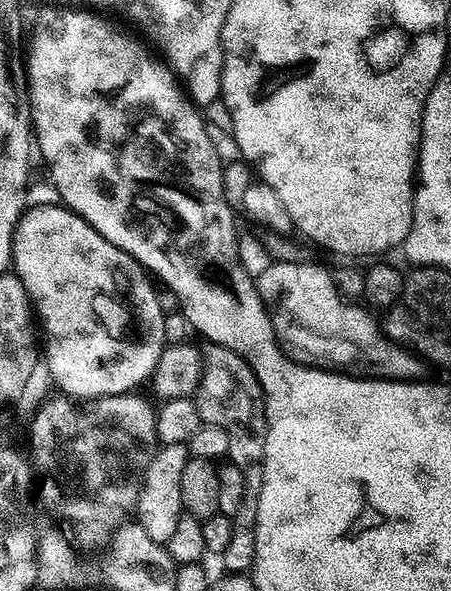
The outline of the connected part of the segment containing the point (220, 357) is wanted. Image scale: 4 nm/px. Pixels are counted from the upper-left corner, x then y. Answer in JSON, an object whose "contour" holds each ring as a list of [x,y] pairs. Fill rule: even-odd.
{"contour":[[[209,343],[203,349],[203,353],[205,368],[204,382],[200,386],[200,391],[194,397],[200,411],[200,419],[204,424],[213,424],[222,430],[226,430],[226,434],[230,438],[227,459],[234,466],[238,466],[238,470],[242,470],[242,474],[246,478],[246,490],[249,494],[244,500],[242,510],[238,510],[238,514],[231,516],[232,533],[230,534],[230,542],[226,545],[226,550],[219,553],[218,560],[224,563],[225,573],[244,574],[251,569],[254,562],[254,554],[256,553],[258,496],[260,495],[262,482],[264,481],[264,447],[266,446],[266,430],[268,429],[268,423],[264,417],[264,391],[251,366],[238,354],[230,351],[230,349],[223,348],[223,346],[218,344]]]}

